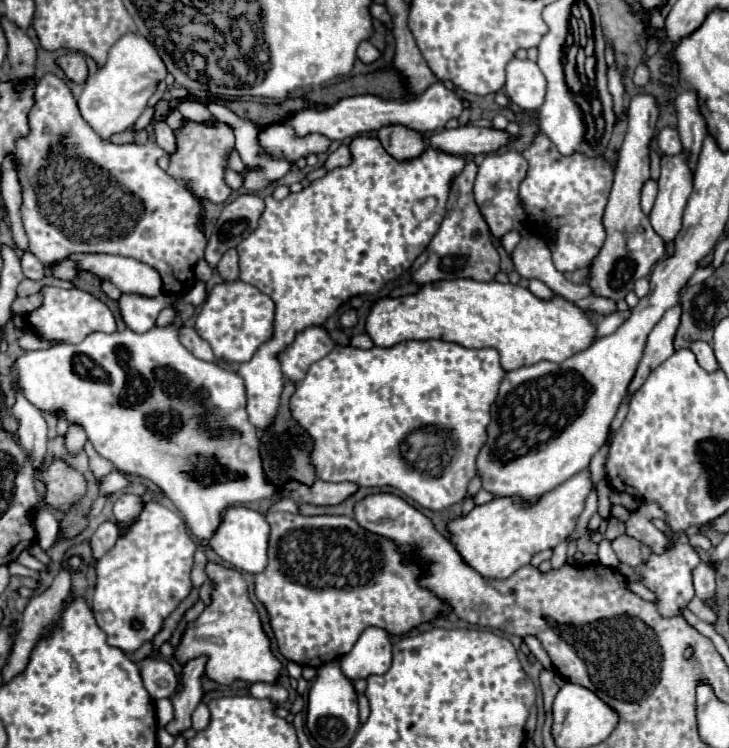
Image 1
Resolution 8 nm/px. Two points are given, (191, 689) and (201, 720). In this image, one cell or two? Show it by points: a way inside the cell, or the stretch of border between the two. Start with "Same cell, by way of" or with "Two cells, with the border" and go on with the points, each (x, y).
Two cells, with the border (192, 728), (193, 711), (196, 710), (198, 704), (201, 704), (203, 702)

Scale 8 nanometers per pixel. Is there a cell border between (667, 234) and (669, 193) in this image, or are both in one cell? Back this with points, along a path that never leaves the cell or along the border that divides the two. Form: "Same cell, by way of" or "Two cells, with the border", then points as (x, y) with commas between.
Same cell, by way of (663, 230), (666, 201)

